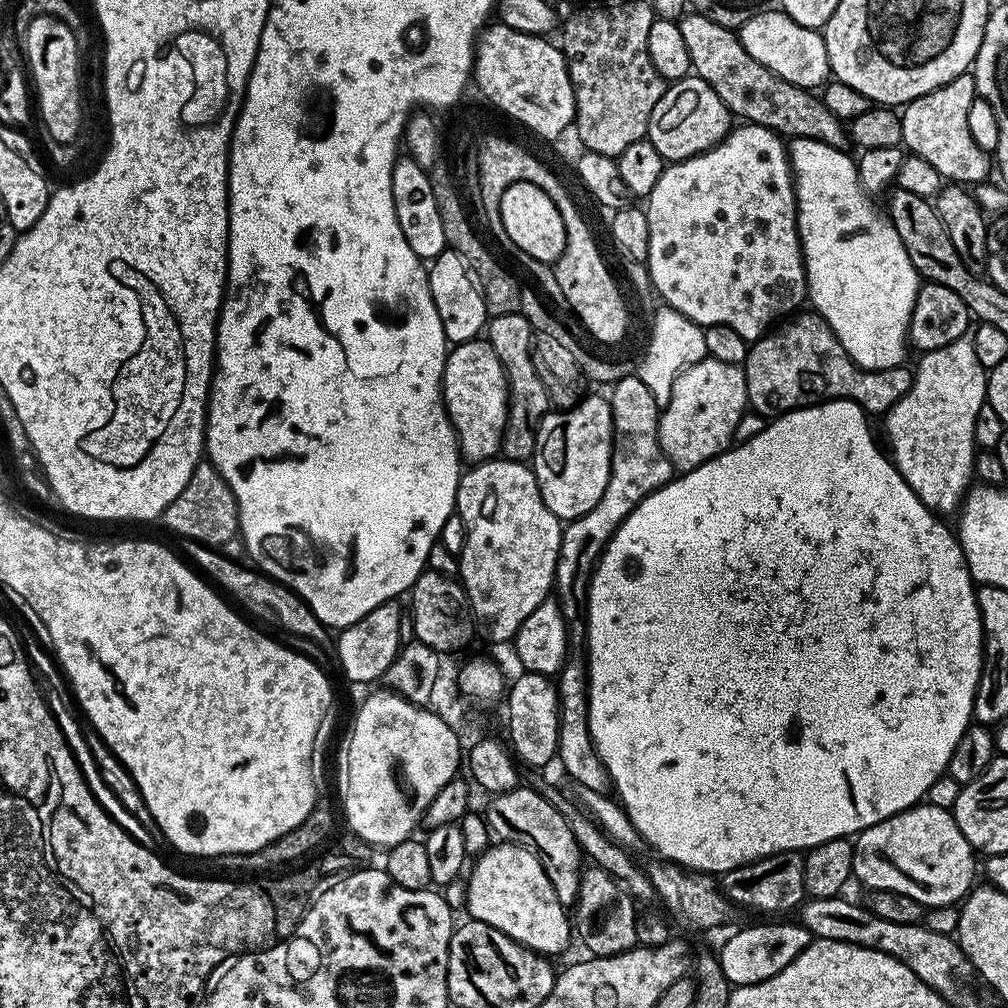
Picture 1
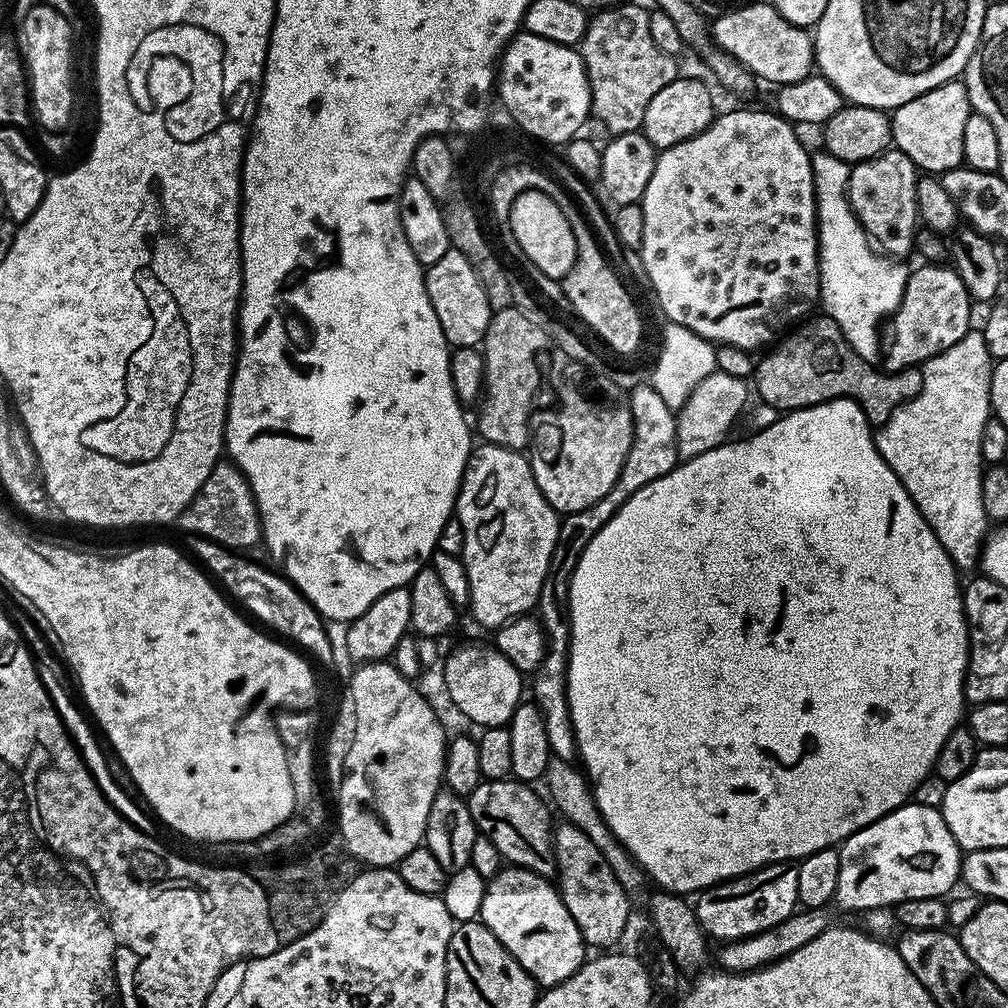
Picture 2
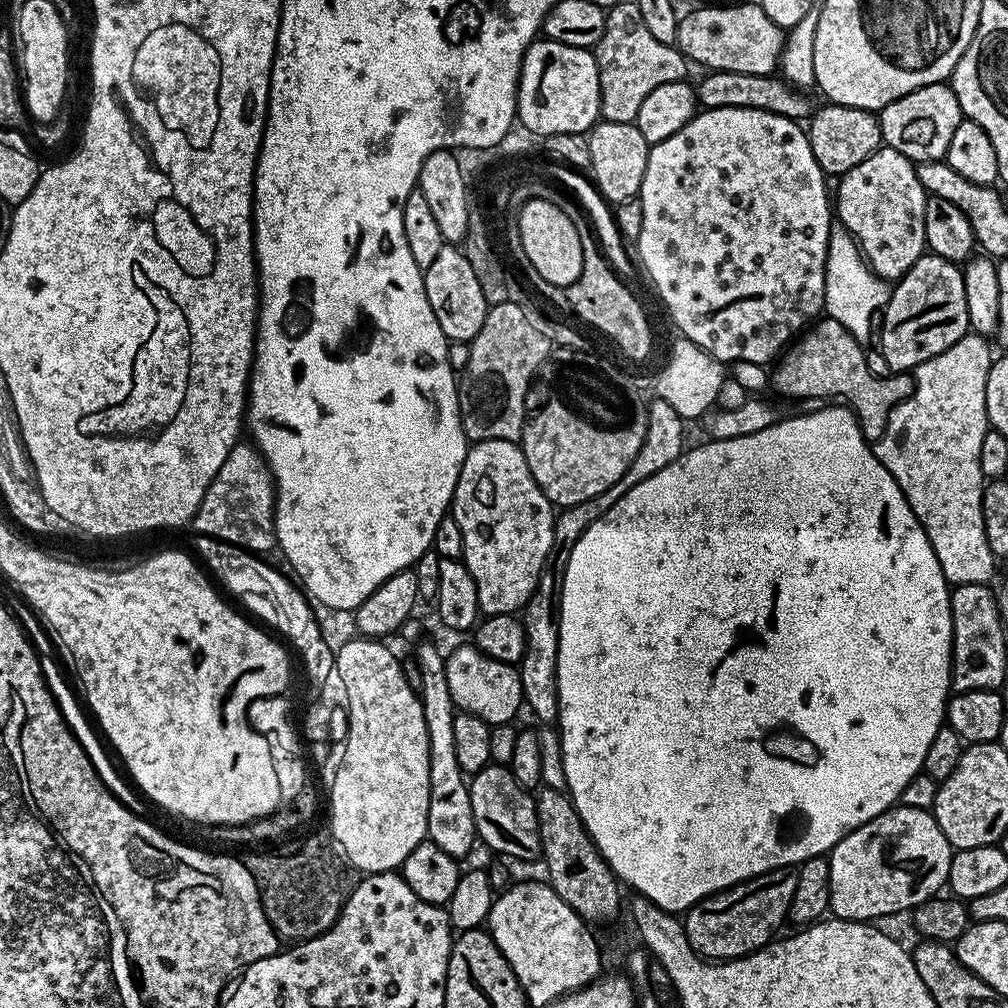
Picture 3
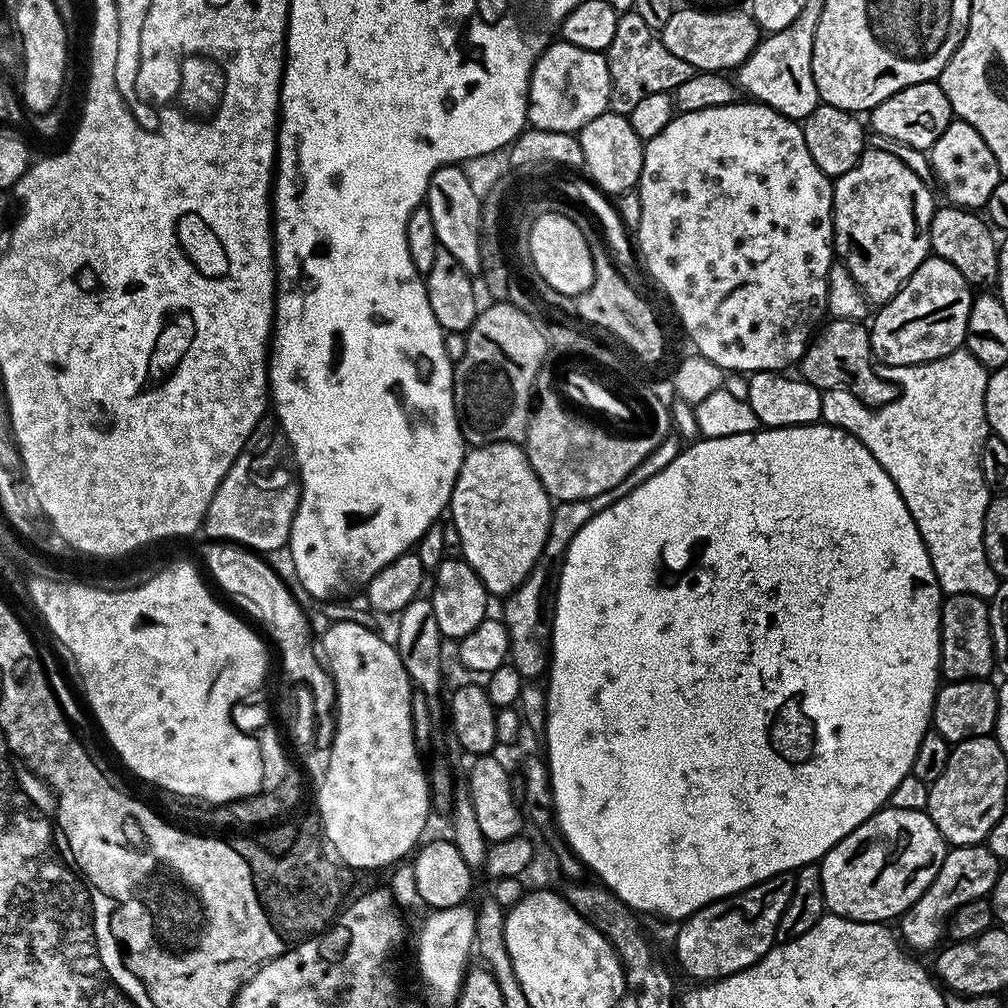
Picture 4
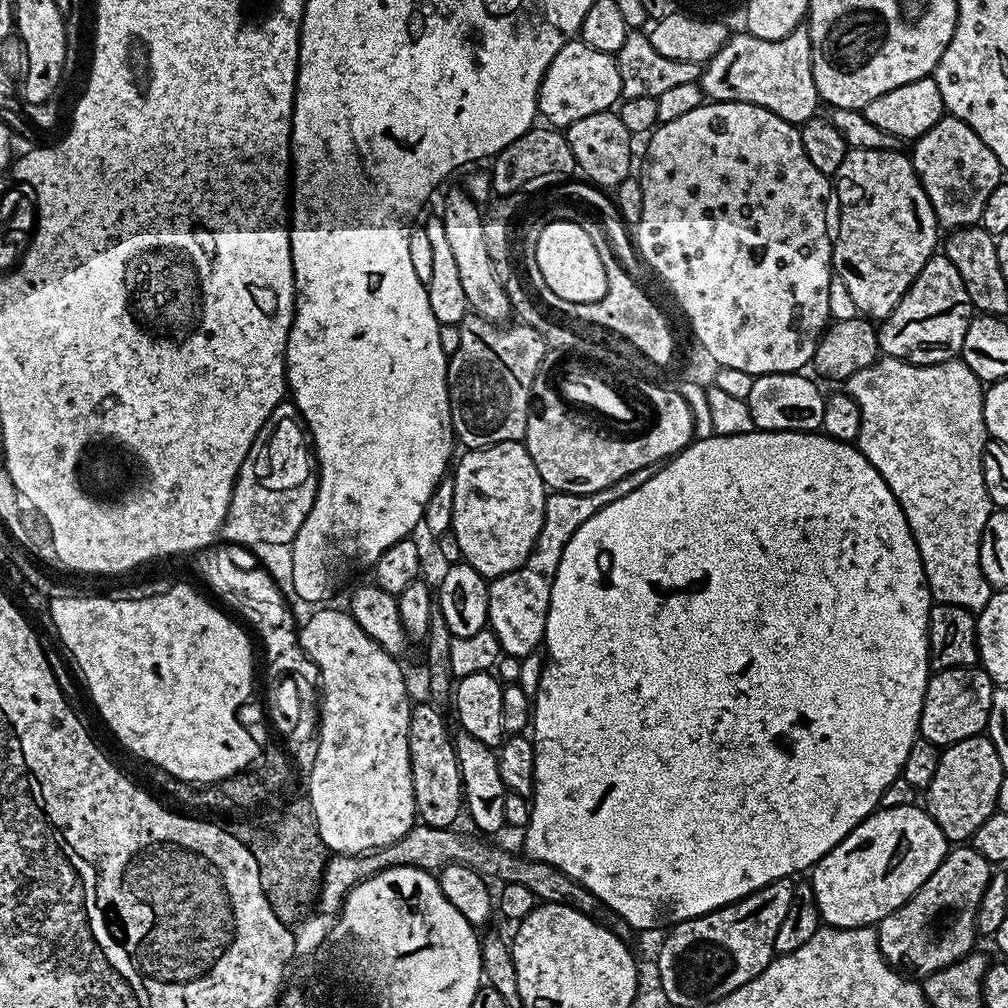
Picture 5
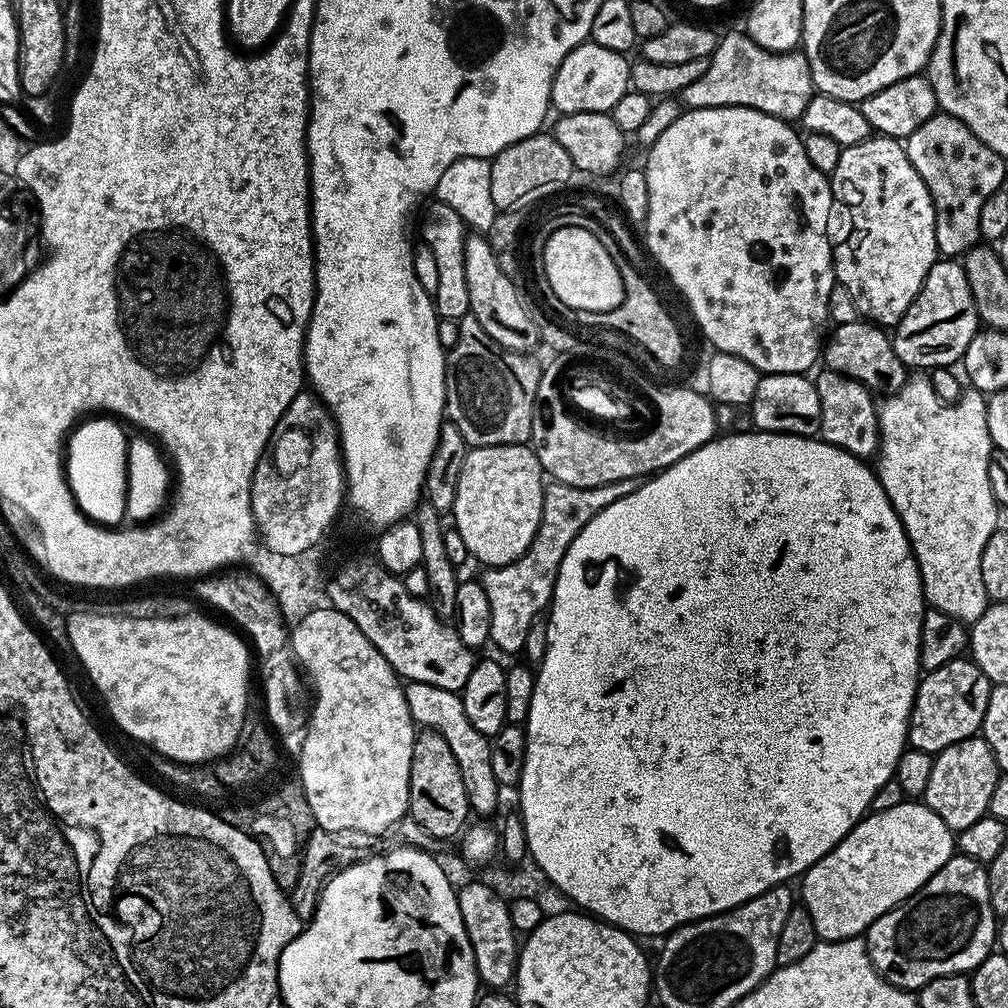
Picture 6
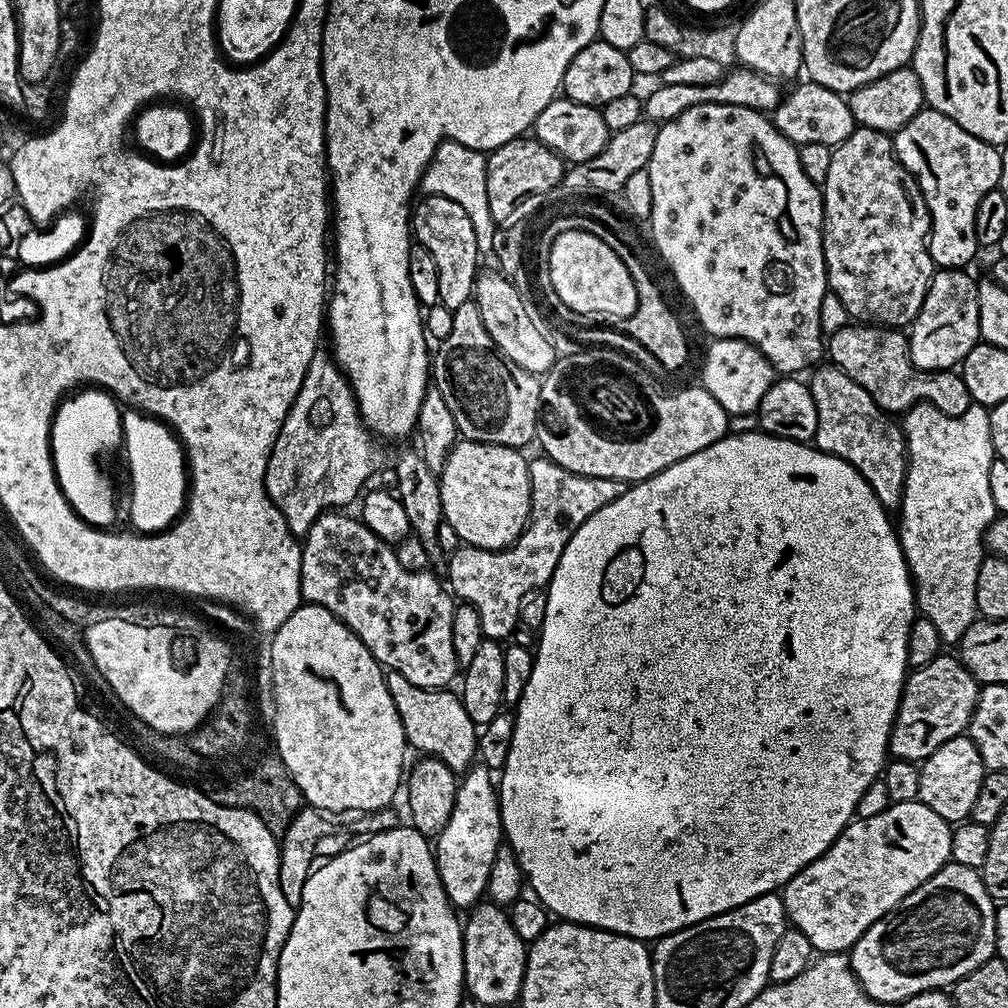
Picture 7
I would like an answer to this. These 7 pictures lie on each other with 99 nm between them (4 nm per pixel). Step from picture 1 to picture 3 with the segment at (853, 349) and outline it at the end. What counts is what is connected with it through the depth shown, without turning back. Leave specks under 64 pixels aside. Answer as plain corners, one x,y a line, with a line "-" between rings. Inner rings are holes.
843,226
833,227
828,239
828,257
824,275
824,312
831,319
842,322
842,326
846,326
846,330
850,330
850,334
855,340
867,342
871,336
873,339
874,321
887,304
889,295
889,281
877,276
869,268
856,240

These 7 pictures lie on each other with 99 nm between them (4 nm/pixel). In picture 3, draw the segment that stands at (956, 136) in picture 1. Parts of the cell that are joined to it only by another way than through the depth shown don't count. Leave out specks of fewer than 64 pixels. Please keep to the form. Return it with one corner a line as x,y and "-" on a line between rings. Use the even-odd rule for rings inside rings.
947,83
922,86
885,108
879,109
880,138
887,147
898,150
916,164
925,164
931,160
943,160
950,150
950,138
958,130
962,113
958,98

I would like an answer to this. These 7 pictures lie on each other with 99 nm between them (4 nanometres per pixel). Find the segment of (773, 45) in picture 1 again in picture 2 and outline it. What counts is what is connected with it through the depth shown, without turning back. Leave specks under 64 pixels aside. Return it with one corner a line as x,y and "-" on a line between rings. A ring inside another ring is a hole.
771,3
748,4
720,16
710,24
712,39
723,52
728,52
738,63
761,81
769,80
772,86
798,82
814,72
814,40
805,29
788,21

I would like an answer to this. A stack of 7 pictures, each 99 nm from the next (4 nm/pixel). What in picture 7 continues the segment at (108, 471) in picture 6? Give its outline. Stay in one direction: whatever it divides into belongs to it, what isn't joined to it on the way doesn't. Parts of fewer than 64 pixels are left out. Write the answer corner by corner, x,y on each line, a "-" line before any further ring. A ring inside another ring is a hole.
80,390
69,395
56,409
50,443
56,480
76,515
93,526
111,525
108,523
116,516
116,496
96,459
106,455
111,448
121,447
121,405
103,390

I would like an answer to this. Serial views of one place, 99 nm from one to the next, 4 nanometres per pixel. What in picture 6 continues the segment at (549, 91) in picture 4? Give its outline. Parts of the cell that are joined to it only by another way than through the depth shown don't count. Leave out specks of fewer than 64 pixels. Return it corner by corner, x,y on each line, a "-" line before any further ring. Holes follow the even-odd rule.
591,42
579,44
556,67
552,79
551,107
560,114
582,114
583,112
611,113
614,102
630,90
630,60
622,52
606,50

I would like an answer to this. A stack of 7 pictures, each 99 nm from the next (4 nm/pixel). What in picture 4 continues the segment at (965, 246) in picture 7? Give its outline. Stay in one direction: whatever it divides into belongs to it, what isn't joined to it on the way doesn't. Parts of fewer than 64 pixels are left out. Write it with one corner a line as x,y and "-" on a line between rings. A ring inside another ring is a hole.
953,118
942,130
938,142
930,149
930,159
932,162
932,175
944,187
944,192
949,196
951,203
958,208
969,210
980,210
987,205
990,194
994,191
994,186
1002,178
998,158
994,158
994,150
986,146
982,134
970,126
970,122

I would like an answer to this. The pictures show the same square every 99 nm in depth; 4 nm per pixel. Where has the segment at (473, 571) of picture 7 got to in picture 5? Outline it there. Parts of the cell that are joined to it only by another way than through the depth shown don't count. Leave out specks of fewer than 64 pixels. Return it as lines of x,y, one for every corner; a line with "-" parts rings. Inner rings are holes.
643,468
619,480
615,486
604,488
600,492
592,492
588,496
552,492
545,499
544,525
528,560
513,572
495,577
488,585
488,628
498,638
503,655
523,658
543,645
546,618
552,597
552,583
556,577
564,547
570,542
578,526
582,526
582,522
598,514
598,510
602,510
618,497
630,494
638,486
642,486
642,482
646,482
649,475
649,469

